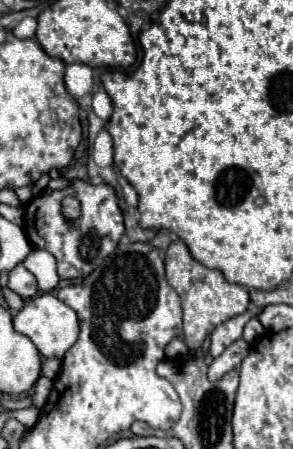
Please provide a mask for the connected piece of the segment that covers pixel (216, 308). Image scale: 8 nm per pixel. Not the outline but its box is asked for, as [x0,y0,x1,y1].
[166,240,250,350]

